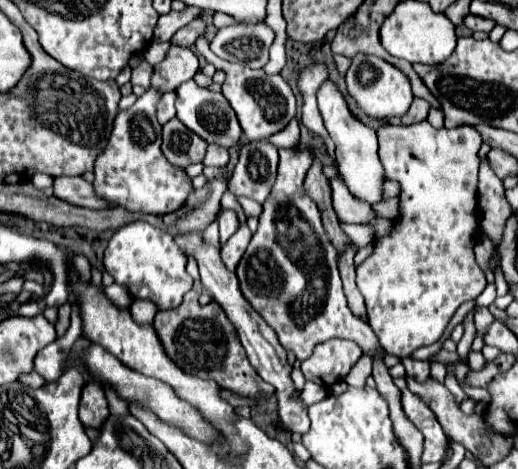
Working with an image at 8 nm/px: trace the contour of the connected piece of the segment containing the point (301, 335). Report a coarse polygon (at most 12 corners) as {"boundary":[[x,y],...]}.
{"boundary":[[279,149],[239,287],[303,361],[319,343],[381,351],[347,307],[337,251]]}

